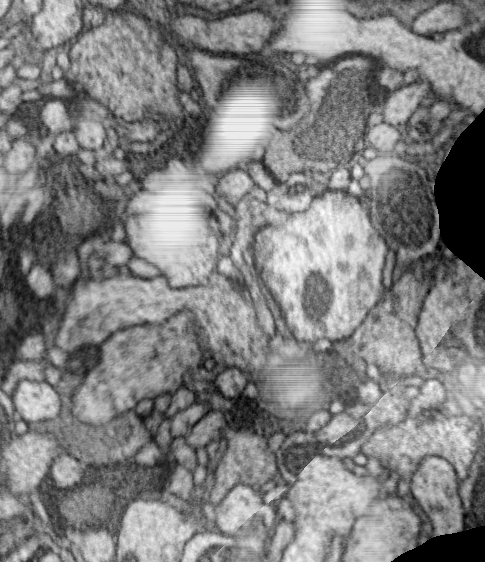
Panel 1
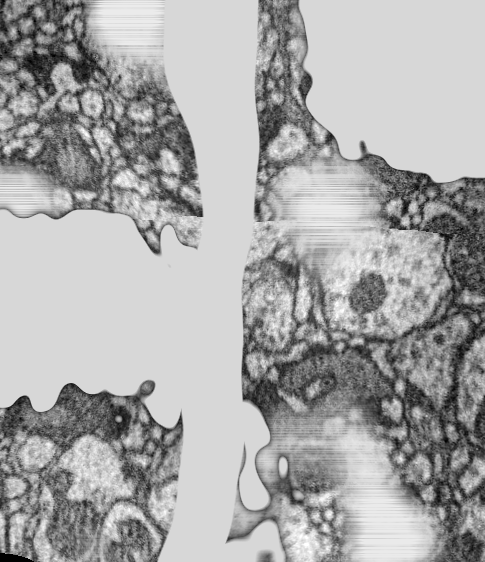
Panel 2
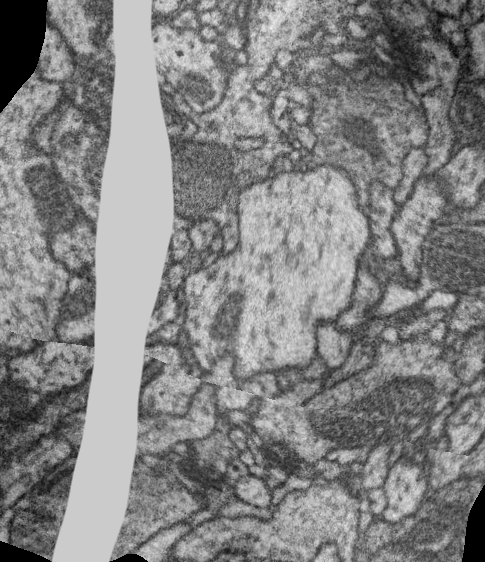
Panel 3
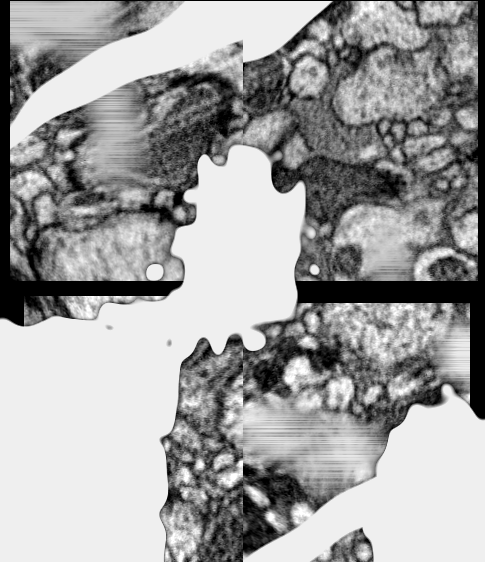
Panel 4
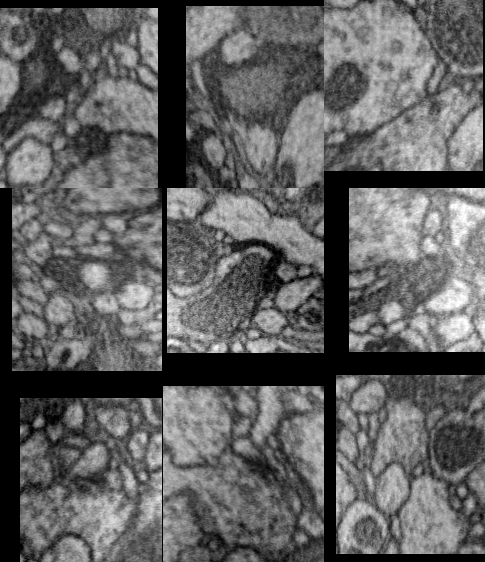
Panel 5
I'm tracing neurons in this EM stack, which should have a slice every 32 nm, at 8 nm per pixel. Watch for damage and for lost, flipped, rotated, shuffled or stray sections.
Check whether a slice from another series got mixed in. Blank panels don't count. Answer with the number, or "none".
3

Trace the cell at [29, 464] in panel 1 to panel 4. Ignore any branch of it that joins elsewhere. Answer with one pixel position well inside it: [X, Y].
[260, 139]

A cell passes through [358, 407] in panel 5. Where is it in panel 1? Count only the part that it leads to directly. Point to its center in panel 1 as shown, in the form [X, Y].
[213, 426]

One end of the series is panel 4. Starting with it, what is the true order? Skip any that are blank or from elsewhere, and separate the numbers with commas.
4, 2, 1, 5

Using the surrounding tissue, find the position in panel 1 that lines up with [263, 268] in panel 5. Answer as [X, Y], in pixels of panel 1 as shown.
[364, 81]

